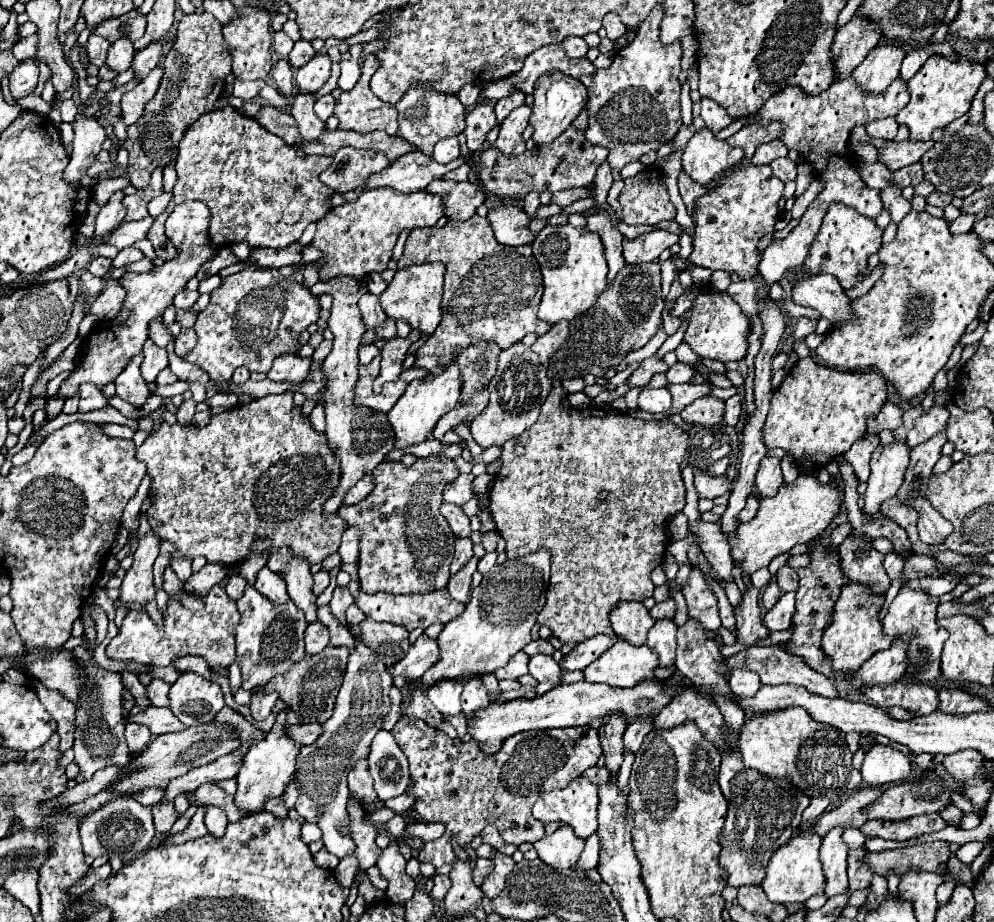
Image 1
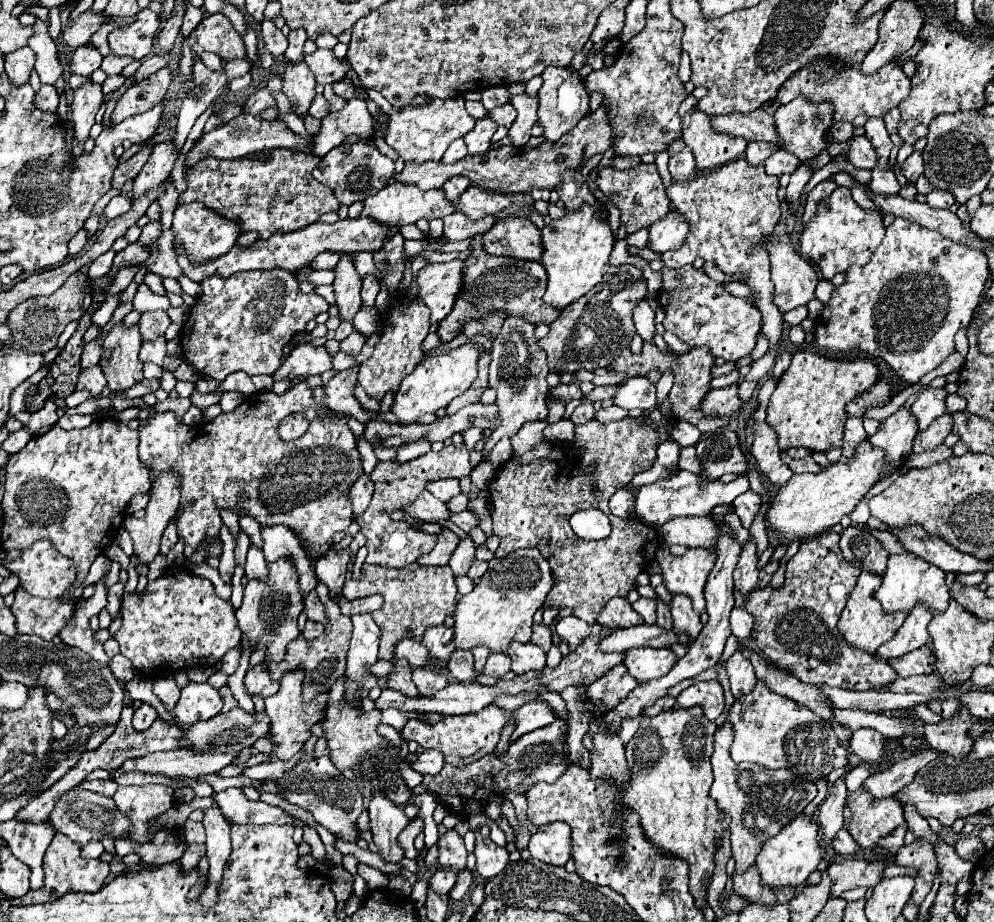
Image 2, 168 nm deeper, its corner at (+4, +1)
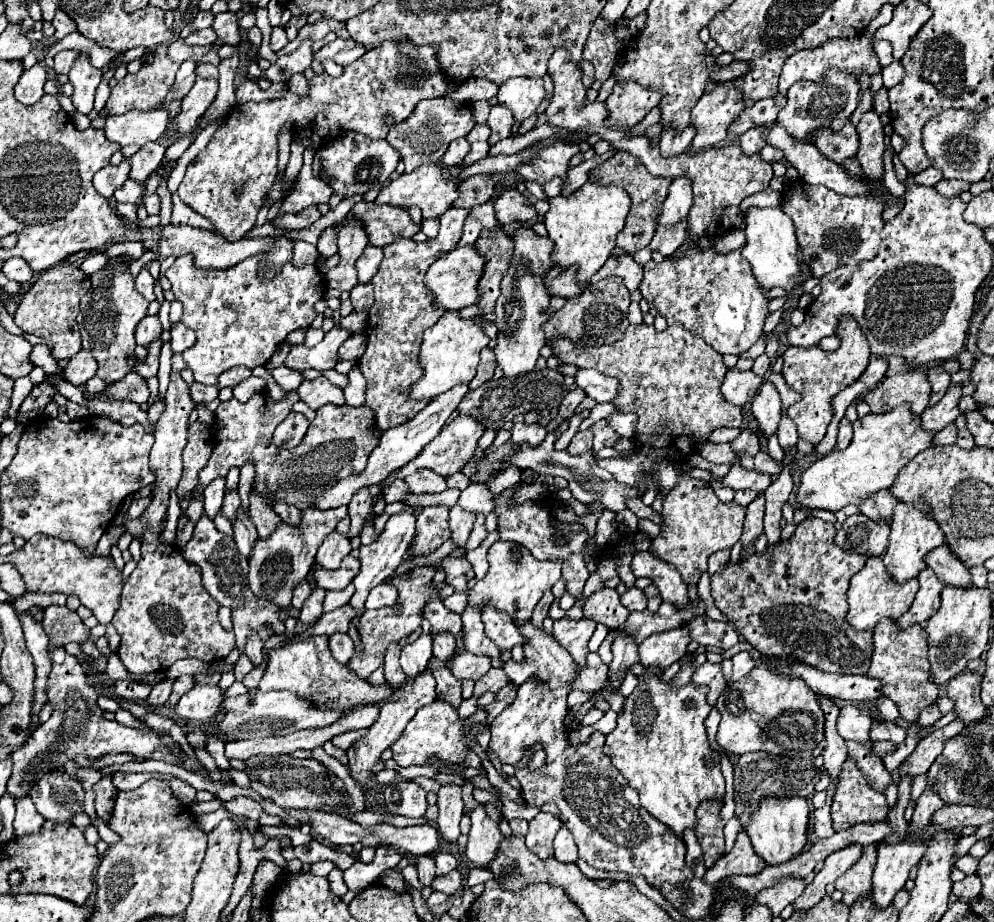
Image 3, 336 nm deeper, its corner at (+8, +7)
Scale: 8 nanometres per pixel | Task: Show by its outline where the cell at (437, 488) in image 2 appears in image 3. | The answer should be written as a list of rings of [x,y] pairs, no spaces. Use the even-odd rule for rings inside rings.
[[[418,470],[416,474],[406,478],[406,484],[410,486],[410,490],[414,494],[422,494],[422,492],[442,492],[448,488],[446,478],[442,478],[440,474],[432,472],[432,470]]]

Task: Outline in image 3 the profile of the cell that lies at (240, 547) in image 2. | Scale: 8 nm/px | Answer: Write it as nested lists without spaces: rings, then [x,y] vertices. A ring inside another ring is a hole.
[[[234,490],[234,492],[228,492],[228,494],[224,496],[224,504],[222,504],[222,516],[224,516],[224,518],[228,518],[228,520],[234,524],[238,508],[240,508],[240,498],[238,498],[238,492],[236,492],[236,490]]]

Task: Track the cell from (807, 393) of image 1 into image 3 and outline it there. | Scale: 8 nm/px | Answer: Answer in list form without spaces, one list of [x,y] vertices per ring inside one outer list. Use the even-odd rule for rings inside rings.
[[[842,318],[836,334],[842,338],[842,344],[834,352],[826,352],[818,346],[808,346],[808,348],[790,346],[782,354],[782,358],[784,358],[782,376],[784,376],[786,384],[794,392],[800,392],[800,396],[802,396],[800,402],[792,404],[786,410],[786,416],[798,426],[798,436],[814,446],[824,438],[826,428],[832,420],[830,398],[836,396],[838,392],[842,392],[846,386],[854,384],[860,378],[860,374],[864,374],[864,368],[868,366],[868,360],[872,356],[870,348],[868,348],[868,340],[864,338],[860,326],[852,318]]]

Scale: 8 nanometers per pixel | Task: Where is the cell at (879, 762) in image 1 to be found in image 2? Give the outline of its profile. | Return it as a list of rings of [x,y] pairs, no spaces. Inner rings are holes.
[[[860,728],[852,734],[850,740],[852,752],[868,764],[880,764],[884,760],[884,738],[872,728]]]

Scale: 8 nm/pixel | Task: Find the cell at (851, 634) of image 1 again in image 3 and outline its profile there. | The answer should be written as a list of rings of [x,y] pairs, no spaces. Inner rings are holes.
[[[868,558],[864,568],[852,576],[850,580],[850,588],[848,588],[848,604],[850,604],[850,610],[848,610],[848,622],[852,628],[856,630],[874,630],[874,626],[884,620],[884,618],[890,618],[890,620],[898,620],[912,604],[914,596],[918,592],[918,580],[910,580],[908,584],[892,584],[888,580],[888,574],[884,570],[884,564],[882,564],[882,558]]]

